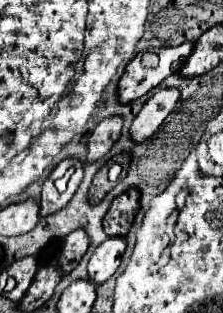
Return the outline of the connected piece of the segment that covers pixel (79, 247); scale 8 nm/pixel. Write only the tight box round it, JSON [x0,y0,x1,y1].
[57,230,89,276]

